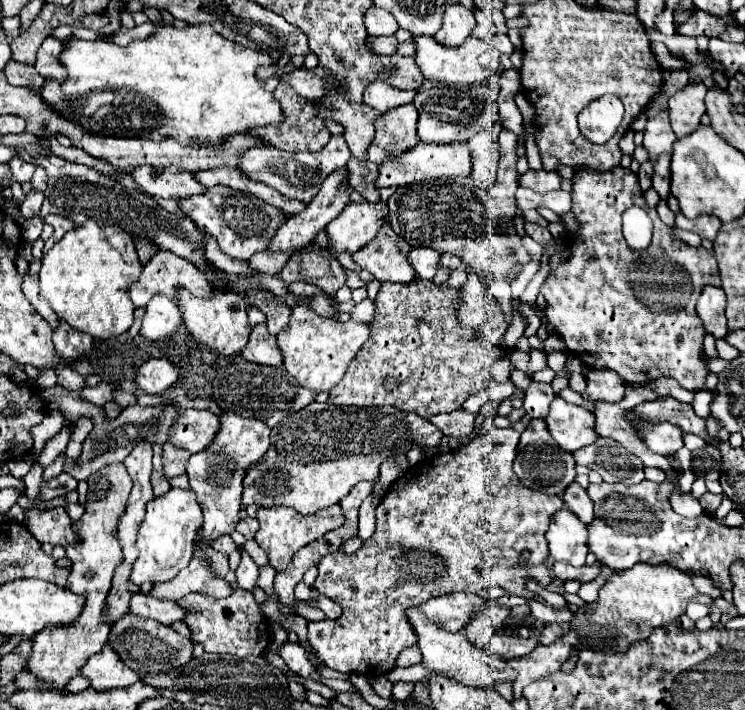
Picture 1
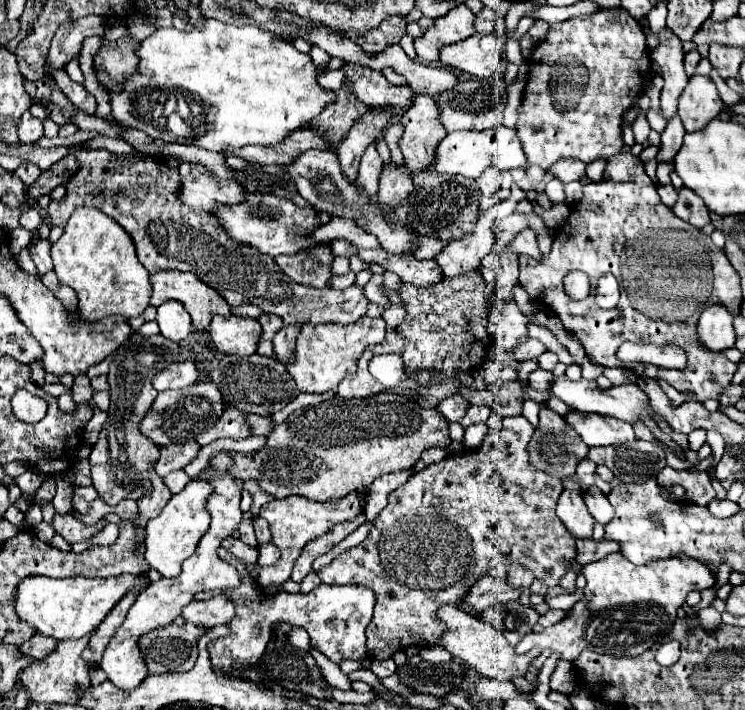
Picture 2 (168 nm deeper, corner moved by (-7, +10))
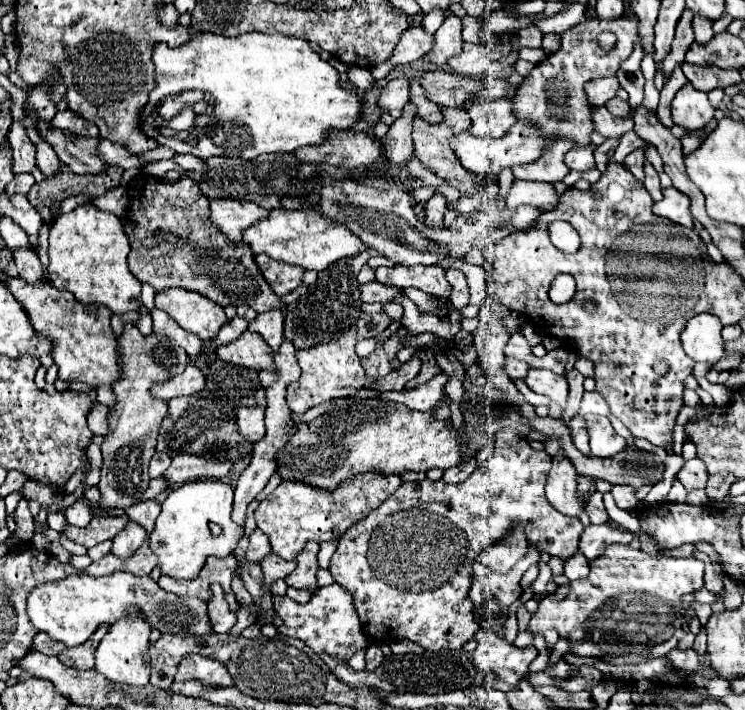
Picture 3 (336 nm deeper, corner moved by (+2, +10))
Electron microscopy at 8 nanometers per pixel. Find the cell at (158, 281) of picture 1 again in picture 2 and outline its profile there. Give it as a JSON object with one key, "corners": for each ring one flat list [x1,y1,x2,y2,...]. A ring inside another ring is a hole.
{"corners":[[160,269,156,271,152,277,152,287,154,287,154,293,150,297,150,305,158,307,162,305,164,301,168,299,176,299,176,301,182,301,182,305,188,309,190,317,192,317,192,323,198,331,204,331,208,329,208,323,210,323,210,317,214,313,218,315,230,315,232,313,232,307,226,303,226,299,216,291,212,289,210,285,206,285,204,281,200,281,192,271,178,271,178,269]]}

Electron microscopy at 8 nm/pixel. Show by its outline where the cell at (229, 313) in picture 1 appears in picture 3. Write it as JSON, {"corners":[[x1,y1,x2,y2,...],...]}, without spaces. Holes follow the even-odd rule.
{"corners":[[245,331,237,341,219,347,217,357,251,371,273,371,273,351,261,335,255,335,251,331]]}

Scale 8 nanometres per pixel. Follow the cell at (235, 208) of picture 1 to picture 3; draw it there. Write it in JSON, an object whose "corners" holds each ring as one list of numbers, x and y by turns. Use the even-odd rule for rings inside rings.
{"corners":[[303,209,303,211,271,211,269,219,259,221,253,229,243,233,245,243,253,249,253,253,267,253,269,257,285,263,299,265,303,269,327,269,331,263,355,257,367,249,367,245,343,223,331,221,323,217,319,209]]}

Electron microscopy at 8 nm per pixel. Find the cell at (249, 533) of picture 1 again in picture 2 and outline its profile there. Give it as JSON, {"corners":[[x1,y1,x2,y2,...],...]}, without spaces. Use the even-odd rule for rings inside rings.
{"corners":[[254,517,252,525,254,525,254,531,256,531,258,541,260,541,260,543,268,543,268,541,270,541,270,529,268,529,266,519,262,519,262,517]]}

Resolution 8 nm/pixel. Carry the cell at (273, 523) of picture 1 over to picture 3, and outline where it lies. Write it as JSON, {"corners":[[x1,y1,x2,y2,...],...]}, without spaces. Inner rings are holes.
{"corners":[[377,471,361,473,342,483,335,491,325,491,299,481,283,481,269,497,259,503,255,511,257,527,269,537,275,555,283,559,295,559,307,541,323,543,341,537,351,525,377,509,401,483,403,481,399,475,383,475]]}

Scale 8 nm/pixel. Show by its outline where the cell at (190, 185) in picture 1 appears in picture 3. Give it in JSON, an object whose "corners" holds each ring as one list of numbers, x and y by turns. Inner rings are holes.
{"corners":[[211,201,211,219,237,245,243,241,243,231,257,221,267,219,269,211,251,201]]}

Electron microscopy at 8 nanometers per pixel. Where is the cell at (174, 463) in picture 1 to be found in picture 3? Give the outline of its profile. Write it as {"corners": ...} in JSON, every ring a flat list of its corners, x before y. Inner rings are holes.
{"corners":[[155,453,149,465,150,478,161,477,165,473,165,469,169,467,169,463,171,463,171,459,167,453]]}

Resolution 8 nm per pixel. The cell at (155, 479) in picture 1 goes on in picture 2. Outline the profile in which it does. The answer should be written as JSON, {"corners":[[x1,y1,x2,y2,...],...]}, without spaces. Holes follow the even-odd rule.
{"corners":[[152,465,148,471,150,471,150,481,152,481,152,491,138,501,140,517,138,517,136,523,142,525,142,527,146,527,146,521,148,521,150,517,156,517,156,515,164,509,166,501,170,501,170,497,172,497,170,489,166,489,164,479,156,473,154,465]]}

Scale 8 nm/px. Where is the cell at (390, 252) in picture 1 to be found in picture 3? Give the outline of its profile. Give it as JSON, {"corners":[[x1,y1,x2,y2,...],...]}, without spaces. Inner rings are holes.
{"corners":[[413,265,413,267,379,267,375,269,377,281,385,285,395,285,395,287,415,287,421,289,429,295,435,295,439,299,449,299,451,295,451,285,445,279,445,269,439,265]]}

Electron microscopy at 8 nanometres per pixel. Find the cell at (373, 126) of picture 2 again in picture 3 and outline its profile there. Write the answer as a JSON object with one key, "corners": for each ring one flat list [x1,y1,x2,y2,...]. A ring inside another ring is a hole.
{"corners":[[407,75,389,81,381,91,379,97,379,107,383,111,391,111,391,109,401,109,405,105,405,101,409,101,409,85,411,79]]}

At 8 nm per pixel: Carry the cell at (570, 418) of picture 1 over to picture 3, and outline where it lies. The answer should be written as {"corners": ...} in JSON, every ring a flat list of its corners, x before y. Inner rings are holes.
{"corners":[[587,415,585,421,587,421,589,445,591,445,593,457,613,457,627,447,627,441,615,433,607,417]]}

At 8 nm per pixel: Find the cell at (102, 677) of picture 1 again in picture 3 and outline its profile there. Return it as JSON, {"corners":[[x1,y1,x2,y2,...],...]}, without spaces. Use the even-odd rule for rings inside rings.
{"corners":[[129,617,129,621,117,621,113,629,107,631,107,635,101,639,97,651,95,651,95,669,109,677,113,683,125,683,133,687,145,687,149,683,149,625,141,621,141,617]]}

